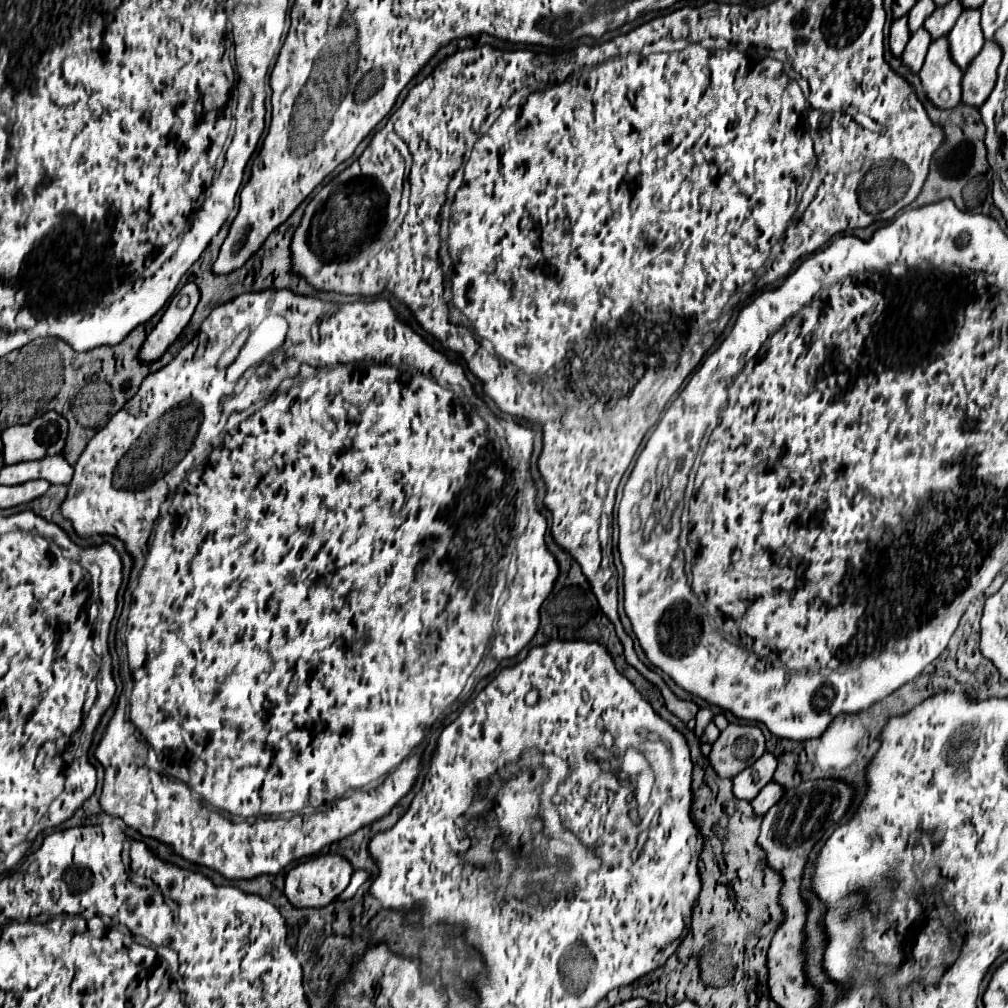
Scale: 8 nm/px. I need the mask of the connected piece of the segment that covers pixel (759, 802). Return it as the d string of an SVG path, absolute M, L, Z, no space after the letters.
M768 783L768 787L764 787L764 791L760 791L760 795L756 795L756 799L752 799L752 809L754 815L764 815L784 793L782 787L776 787L776 783Z

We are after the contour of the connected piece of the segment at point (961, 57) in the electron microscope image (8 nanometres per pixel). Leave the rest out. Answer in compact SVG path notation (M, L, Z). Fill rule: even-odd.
M962 11L954 29L948 35L950 55L962 71L968 69L972 59L980 53L984 45L984 35L980 27L980 11Z

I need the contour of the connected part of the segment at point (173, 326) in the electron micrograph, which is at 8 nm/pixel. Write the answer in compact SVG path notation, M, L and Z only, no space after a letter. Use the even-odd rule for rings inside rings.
M186 283L178 291L178 295L172 297L162 319L148 333L142 349L138 351L138 361L142 365L158 361L166 353L166 349L180 337L182 329L188 325L194 309L196 309L198 297L200 297L200 293L194 283Z

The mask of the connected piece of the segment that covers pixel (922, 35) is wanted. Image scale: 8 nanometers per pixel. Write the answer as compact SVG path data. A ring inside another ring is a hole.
M924 27L920 31L916 31L916 35L910 37L906 51L902 55L902 61L912 73L920 71L924 57L926 57L926 51L928 51L928 45L930 45L930 39L928 39L928 33L924 31Z

